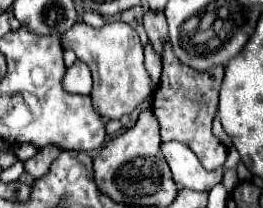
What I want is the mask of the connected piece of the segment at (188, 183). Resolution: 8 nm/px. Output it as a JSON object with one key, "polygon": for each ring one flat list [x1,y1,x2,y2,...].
{"polygon":[[163,142,161,150,167,158,167,164,173,172,173,180,177,184,179,190,189,188,189,190,197,190,197,192,209,192,215,184,221,182,223,178,223,170,225,168,235,168,239,164,239,152,235,148,229,150,227,156,227,164,219,170,205,170,201,166,201,162,197,160,197,156,183,144,179,142]]}

